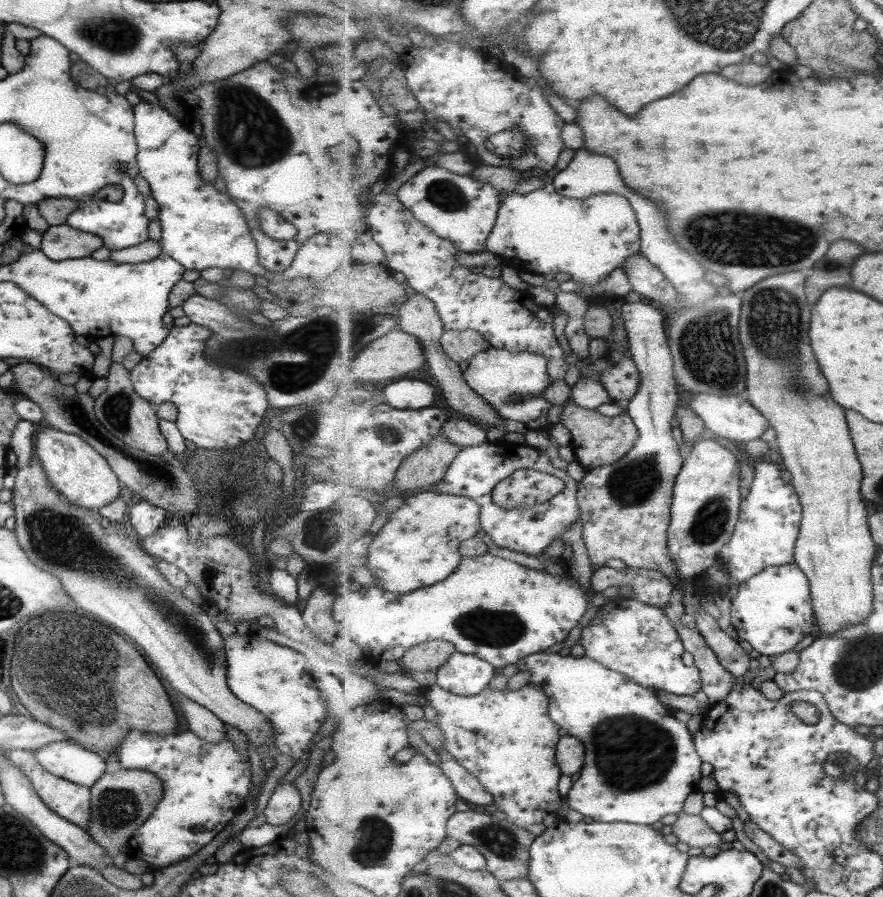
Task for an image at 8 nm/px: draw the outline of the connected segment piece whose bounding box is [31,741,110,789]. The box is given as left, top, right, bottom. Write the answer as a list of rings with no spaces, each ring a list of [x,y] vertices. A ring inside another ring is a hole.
[[[52,742],[31,752],[36,761],[53,776],[89,789],[110,768],[99,755],[75,742]]]

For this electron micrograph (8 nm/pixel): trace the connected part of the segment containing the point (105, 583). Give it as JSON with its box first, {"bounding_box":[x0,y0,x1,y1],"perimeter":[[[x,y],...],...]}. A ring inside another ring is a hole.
{"bounding_box":[9,455,275,755],"perimeter":[[[34,455],[28,465],[16,469],[14,475],[9,504],[14,510],[14,533],[27,560],[37,570],[54,576],[61,583],[71,604],[87,610],[93,616],[99,616],[103,622],[111,624],[113,628],[121,630],[121,634],[131,638],[149,656],[173,690],[212,712],[223,724],[238,728],[247,736],[247,742],[251,742],[259,755],[258,750],[263,745],[269,745],[272,748],[270,751],[275,752],[271,723],[252,706],[241,702],[227,688],[224,640],[215,628],[213,619],[202,607],[183,597],[181,590],[167,582],[156,567],[157,560],[139,547],[133,536],[125,536],[119,523],[113,525],[96,510],[79,508],[69,503],[51,486]]]}

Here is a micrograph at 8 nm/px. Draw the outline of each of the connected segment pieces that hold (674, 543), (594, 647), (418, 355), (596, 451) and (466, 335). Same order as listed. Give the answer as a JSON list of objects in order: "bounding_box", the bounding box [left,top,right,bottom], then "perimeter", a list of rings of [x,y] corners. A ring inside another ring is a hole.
[{"bounding_box":[668,437,742,578],"perimeter":[[[706,437],[693,444],[674,486],[672,519],[668,532],[671,556],[681,578],[705,574],[717,564],[720,552],[734,535],[742,513],[741,466],[735,454]]]},{"bounding_box":[579,596,702,696],"perimeter":[[[617,596],[609,603],[609,611],[597,620],[595,624],[582,628],[579,644],[583,646],[585,655],[603,664],[611,670],[626,674],[629,678],[635,679],[641,686],[665,690],[673,694],[693,696],[695,692],[702,690],[702,674],[693,666],[683,664],[683,652],[686,651],[684,643],[680,638],[674,622],[668,617],[663,608],[642,603],[638,599],[623,598]]]},{"bounding_box":[353,328,427,386],"perimeter":[[[402,328],[391,331],[381,338],[375,339],[366,349],[357,355],[354,360],[353,373],[357,377],[357,384],[367,386],[369,384],[381,385],[381,380],[389,378],[403,378],[411,370],[419,370],[427,363],[425,355],[425,346],[421,339],[413,334],[405,332]]]},{"bounding_box":[562,402,639,470],"perimeter":[[[571,402],[563,411],[562,424],[569,430],[571,436],[569,446],[574,451],[575,460],[586,470],[617,463],[639,439],[637,426],[627,411],[613,417],[603,416],[597,410],[587,410]]]},{"bounding_box":[442,330,491,362],"perimeter":[[[476,330],[444,331],[442,339],[444,351],[453,362],[471,362],[475,355],[491,348],[490,342]]]}]

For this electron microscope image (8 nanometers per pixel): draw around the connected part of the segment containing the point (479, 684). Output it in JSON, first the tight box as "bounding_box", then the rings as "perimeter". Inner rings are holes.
{"bounding_box":[436,652,497,696],"perimeter":[[[455,652],[437,670],[436,683],[453,694],[475,696],[490,686],[497,667],[475,654]]]}

